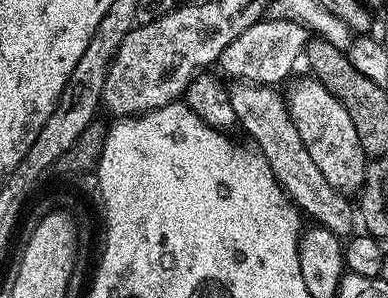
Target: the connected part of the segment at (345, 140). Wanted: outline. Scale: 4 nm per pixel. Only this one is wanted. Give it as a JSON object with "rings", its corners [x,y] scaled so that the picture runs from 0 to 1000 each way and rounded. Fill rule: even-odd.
{"rings":[[[791,268],[768,275],[737,312],[742,383],[768,433],[768,453],[778,453],[778,480],[789,480],[789,507],[799,507],[799,534],[809,534],[809,560],[840,587],[840,614],[881,651],[925,651],[938,631],[954,527],[938,510],[933,466],[923,466],[912,399],[902,399],[892,359],[881,359],[881,346],[871,346],[871,332],[861,332],[825,272]]]}

